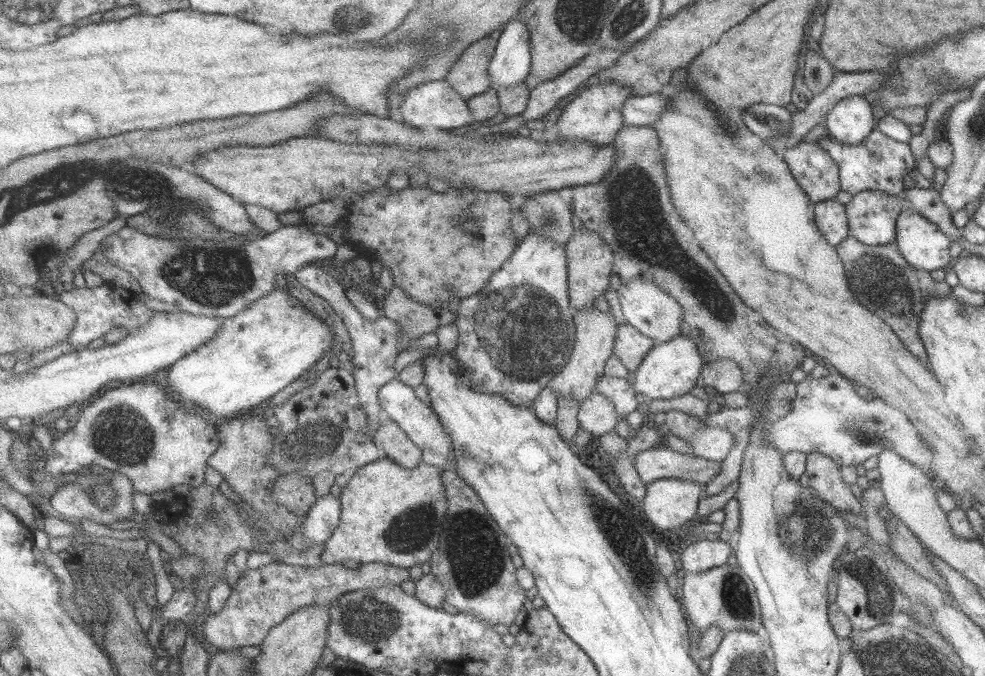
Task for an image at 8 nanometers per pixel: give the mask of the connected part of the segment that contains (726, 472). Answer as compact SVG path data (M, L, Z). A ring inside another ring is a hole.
M744 431L733 438L733 446L727 452L727 456L721 460L719 472L705 484L705 492L708 498L718 494L727 484L738 479L742 453L749 440L749 433Z

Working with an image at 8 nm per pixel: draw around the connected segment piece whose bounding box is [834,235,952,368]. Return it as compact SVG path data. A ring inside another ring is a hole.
M847 235L834 247L845 270L848 288L855 300L866 310L877 314L882 322L891 328L901 344L905 345L905 350L929 368L925 348L917 333L919 314L931 296L943 298L952 292L952 288L944 280L935 282L928 270L919 270L911 266L901 256L895 243L869 246Z

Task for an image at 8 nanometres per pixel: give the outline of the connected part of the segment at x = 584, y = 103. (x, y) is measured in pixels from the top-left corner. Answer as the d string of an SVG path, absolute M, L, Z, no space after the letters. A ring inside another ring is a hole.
M599 82L595 86L586 87L563 111L558 122L557 138L581 139L594 145L606 145L613 142L618 130L624 125L622 106L629 96L629 88L623 88L623 85L615 84L615 82Z

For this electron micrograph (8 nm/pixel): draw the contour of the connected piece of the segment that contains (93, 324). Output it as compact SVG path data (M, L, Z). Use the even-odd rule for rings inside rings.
M111 282L98 283L93 288L86 285L83 288L77 287L70 292L63 292L59 298L78 315L77 327L67 339L67 342L74 344L76 351L85 348L93 340L104 337L113 328L124 328L129 334L135 333L137 329L149 325L157 315L157 310L149 308L139 292L131 292L129 288Z

